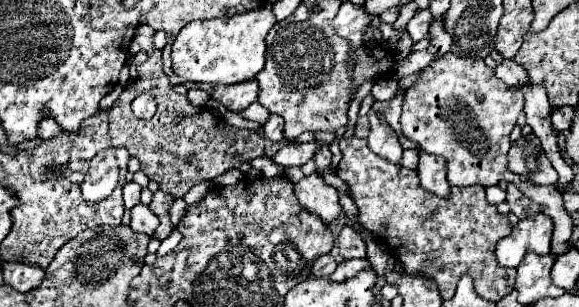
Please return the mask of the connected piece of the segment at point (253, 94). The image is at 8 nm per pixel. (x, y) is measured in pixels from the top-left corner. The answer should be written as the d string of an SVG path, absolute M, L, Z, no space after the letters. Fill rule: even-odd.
M244 81L244 85L212 85L212 83L182 83L188 89L204 89L214 101L220 101L230 111L242 111L258 97L258 83Z

